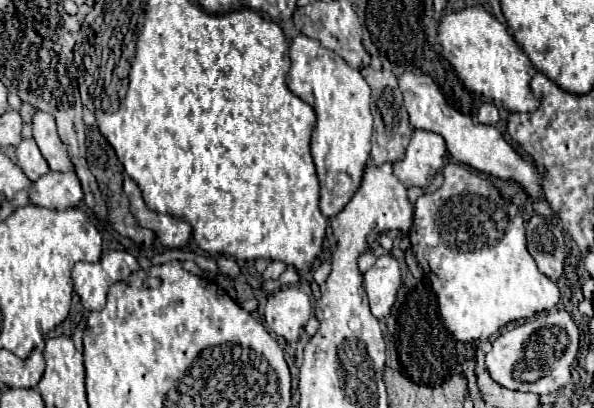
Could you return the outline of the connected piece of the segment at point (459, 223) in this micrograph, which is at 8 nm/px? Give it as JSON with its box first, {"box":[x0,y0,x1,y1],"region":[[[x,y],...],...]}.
{"box":[409,165,561,341],"region":[[[445,165],[443,177],[445,181],[435,193],[421,195],[415,201],[409,237],[417,261],[427,271],[425,277],[431,281],[431,287],[437,293],[439,313],[445,327],[459,341],[487,341],[511,321],[527,319],[553,309],[561,297],[559,287],[537,269],[535,259],[529,255],[525,243],[525,221],[519,207],[503,199],[491,179],[471,171],[465,165]]]}

